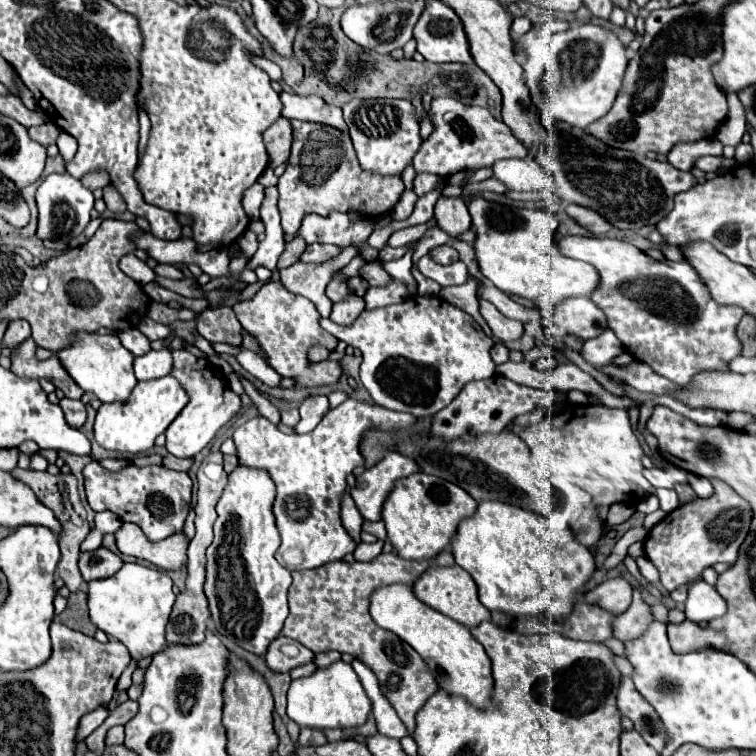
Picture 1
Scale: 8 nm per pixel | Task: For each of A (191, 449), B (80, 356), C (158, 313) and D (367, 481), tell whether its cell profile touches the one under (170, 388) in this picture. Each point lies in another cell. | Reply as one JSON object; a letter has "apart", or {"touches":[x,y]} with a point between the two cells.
{"A":{"touches":[185,404]},"B":{"touches":[128,399]},"C":"apart","D":"apart"}

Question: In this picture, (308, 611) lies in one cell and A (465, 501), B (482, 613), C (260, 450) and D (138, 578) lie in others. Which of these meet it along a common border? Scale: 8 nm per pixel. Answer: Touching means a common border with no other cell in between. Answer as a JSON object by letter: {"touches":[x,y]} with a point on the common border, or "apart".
{"A":{"touches":[411,559]},"B":{"touches":[421,575]},"C":{"touches":[316,567]},"D":"apart"}

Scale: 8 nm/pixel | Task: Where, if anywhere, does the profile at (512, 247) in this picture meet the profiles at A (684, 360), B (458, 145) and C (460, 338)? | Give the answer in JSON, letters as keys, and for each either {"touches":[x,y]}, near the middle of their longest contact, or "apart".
{"A":{"touches":[581,261]},"B":"apart","C":"apart"}

